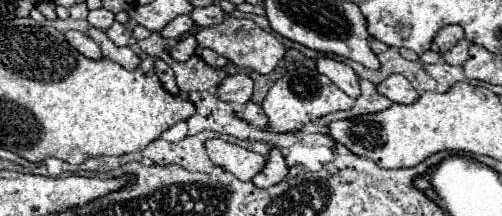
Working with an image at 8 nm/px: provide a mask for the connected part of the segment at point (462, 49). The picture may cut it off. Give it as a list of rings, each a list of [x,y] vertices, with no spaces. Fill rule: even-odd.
[[[466,39],[458,41],[446,55],[442,55],[444,61],[450,63],[450,65],[462,65],[462,63],[468,59],[468,47],[470,47],[470,45],[472,45],[472,43],[466,41]]]

